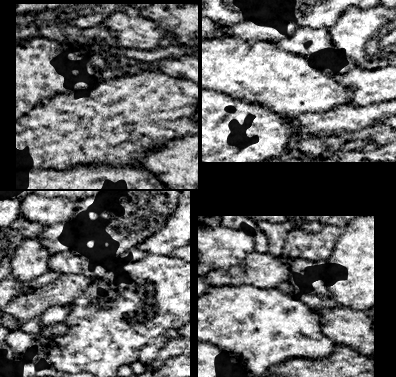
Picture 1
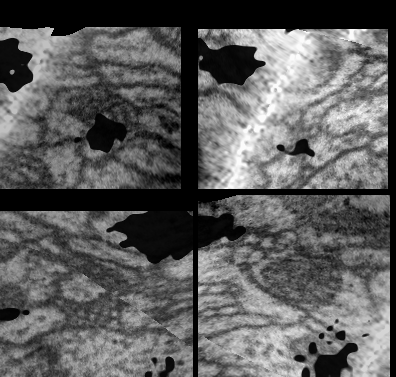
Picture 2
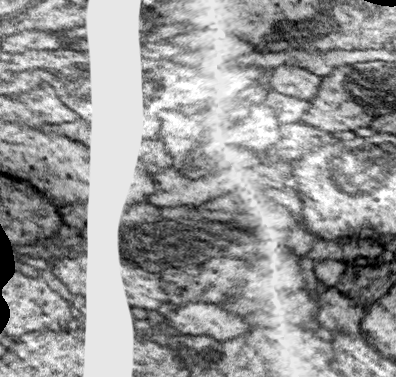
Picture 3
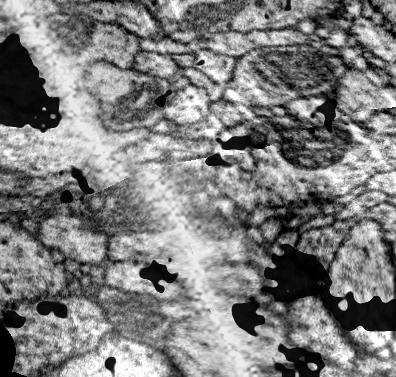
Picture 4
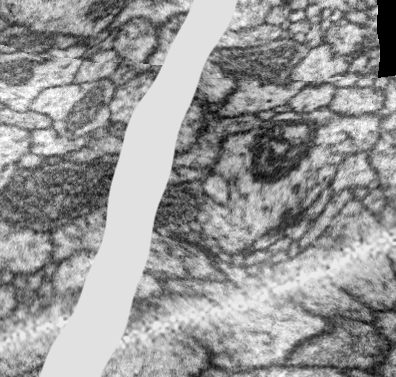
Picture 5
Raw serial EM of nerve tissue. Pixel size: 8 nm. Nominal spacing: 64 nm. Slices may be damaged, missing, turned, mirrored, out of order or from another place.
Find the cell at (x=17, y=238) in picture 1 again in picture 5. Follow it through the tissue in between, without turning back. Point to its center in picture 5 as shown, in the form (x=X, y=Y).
(x=76, y=110)

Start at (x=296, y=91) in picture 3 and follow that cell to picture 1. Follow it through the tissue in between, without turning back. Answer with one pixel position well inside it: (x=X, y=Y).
(x=47, y=212)

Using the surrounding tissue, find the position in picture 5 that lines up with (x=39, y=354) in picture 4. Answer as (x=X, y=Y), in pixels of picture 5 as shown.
(x=8, y=369)

